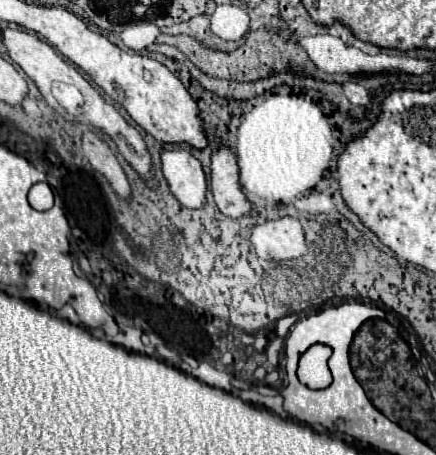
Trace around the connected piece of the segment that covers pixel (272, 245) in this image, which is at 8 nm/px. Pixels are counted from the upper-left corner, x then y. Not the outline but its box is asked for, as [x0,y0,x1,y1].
[252,218,308,264]

